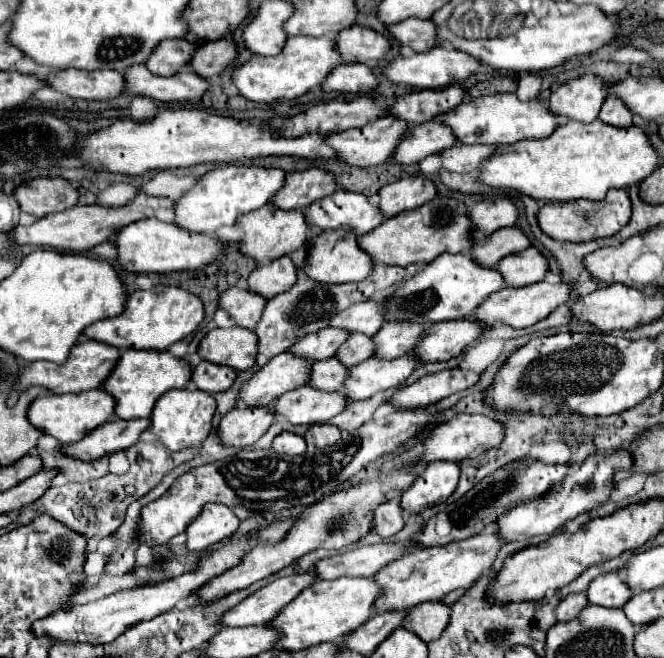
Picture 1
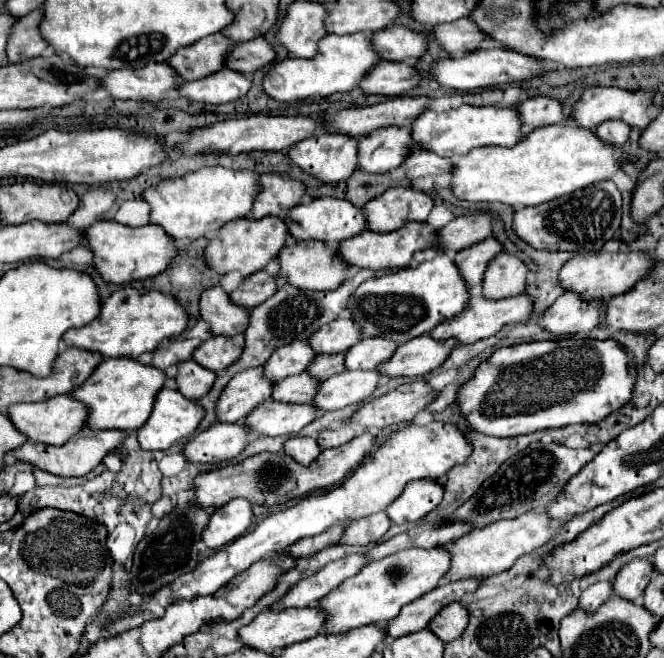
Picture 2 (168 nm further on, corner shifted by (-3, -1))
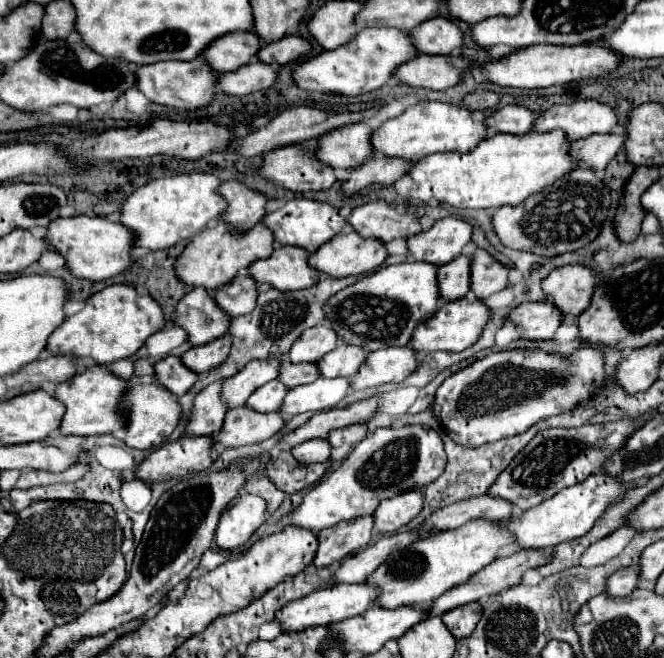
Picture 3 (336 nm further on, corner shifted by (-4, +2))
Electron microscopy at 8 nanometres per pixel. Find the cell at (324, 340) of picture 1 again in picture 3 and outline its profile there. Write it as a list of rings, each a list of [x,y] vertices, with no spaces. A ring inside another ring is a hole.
[[[277,358],[249,362],[245,368],[241,368],[241,372],[237,372],[237,376],[231,376],[229,380],[223,380],[221,402],[227,408],[243,406],[253,390],[257,390],[259,386],[277,378],[279,364],[281,362]]]

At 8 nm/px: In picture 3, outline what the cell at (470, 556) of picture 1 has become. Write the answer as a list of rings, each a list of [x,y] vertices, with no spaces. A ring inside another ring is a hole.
[[[597,472],[591,474],[587,480],[583,480],[581,484],[561,490],[553,498],[545,500],[545,504],[521,512],[507,526],[517,536],[517,544],[521,548],[553,548],[561,542],[571,542],[587,534],[609,506],[623,500],[627,490],[629,484],[625,484],[621,478],[605,472]]]

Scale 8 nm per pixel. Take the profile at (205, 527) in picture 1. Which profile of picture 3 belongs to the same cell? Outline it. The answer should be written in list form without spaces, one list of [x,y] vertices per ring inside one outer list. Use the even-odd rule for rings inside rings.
[[[239,494],[223,512],[215,536],[215,544],[223,550],[241,548],[249,542],[251,534],[265,522],[267,504],[253,494]]]

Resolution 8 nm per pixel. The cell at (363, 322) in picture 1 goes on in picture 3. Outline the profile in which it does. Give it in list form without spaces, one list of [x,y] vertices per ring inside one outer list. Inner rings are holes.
[[[313,326],[313,328],[305,330],[299,340],[295,340],[293,348],[289,350],[289,360],[293,364],[317,362],[337,346],[337,338],[339,336],[333,334],[333,328]]]

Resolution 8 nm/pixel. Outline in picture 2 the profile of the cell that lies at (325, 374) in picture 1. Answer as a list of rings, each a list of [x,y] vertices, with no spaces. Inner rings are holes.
[[[306,371],[300,375],[290,375],[274,385],[272,399],[284,403],[312,403],[312,395],[316,395],[316,387],[320,387],[320,379],[312,379]]]

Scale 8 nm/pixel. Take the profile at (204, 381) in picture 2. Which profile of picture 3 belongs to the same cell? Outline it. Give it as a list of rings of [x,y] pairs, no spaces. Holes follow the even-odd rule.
[[[167,356],[155,364],[155,376],[163,388],[175,396],[183,396],[199,376],[191,372],[177,356]]]

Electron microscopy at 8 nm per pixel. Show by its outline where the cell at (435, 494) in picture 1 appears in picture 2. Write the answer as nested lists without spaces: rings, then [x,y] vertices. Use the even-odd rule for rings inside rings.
[[[420,479],[408,483],[408,487],[402,491],[402,495],[390,503],[388,517],[392,523],[416,523],[424,515],[428,515],[444,495],[444,485],[438,479]]]

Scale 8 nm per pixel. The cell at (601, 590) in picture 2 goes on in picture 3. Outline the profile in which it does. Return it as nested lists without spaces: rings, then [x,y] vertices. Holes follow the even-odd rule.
[[[629,566],[611,574],[607,580],[607,594],[629,596],[629,592],[633,592],[639,586],[639,572],[641,570],[637,566]]]

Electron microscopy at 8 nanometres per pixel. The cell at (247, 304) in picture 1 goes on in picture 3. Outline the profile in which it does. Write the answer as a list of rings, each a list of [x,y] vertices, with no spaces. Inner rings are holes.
[[[193,288],[179,300],[173,314],[173,324],[187,332],[187,340],[193,346],[203,346],[227,332],[229,316],[217,310],[211,292],[205,288]]]

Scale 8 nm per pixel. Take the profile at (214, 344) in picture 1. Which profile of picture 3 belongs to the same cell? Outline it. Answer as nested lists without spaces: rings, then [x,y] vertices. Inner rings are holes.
[[[221,336],[205,346],[195,346],[195,348],[189,348],[183,356],[181,356],[181,362],[197,372],[197,374],[203,374],[203,372],[209,372],[211,368],[219,366],[221,362],[225,362],[225,356],[229,356],[229,350],[231,350],[231,338],[229,336]]]

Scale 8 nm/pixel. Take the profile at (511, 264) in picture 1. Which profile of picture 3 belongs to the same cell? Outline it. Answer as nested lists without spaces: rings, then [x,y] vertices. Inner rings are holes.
[[[475,248],[471,256],[471,290],[477,300],[485,300],[487,296],[503,290],[507,286],[509,268],[493,260],[485,250]]]

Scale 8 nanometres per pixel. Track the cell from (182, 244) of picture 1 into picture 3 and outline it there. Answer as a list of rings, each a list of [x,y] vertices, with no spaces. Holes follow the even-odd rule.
[[[71,216],[71,218],[57,218],[49,224],[45,242],[49,248],[57,250],[65,256],[65,266],[77,278],[85,280],[107,280],[121,274],[133,260],[129,258],[133,234],[121,226],[119,222],[109,222],[99,216]]]

